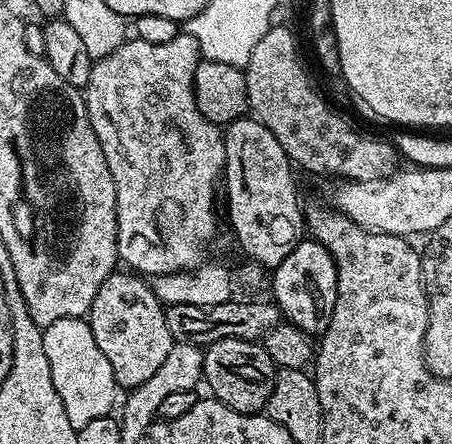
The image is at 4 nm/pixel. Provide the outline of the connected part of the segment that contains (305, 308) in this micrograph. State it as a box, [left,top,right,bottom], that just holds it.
[271,238,338,337]

